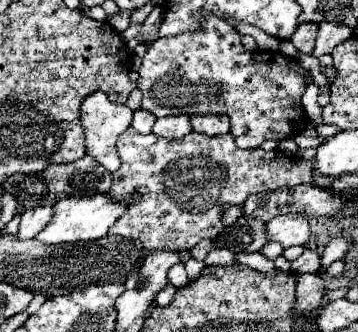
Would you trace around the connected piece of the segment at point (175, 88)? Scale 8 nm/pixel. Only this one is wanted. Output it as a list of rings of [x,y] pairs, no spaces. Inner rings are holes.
[[[208,17],[204,29],[196,33],[154,41],[144,55],[138,75],[142,109],[156,117],[224,113],[230,117],[230,131],[240,149],[256,149],[268,139],[292,139],[308,125],[302,95],[310,73],[298,59],[286,57],[280,51],[246,51],[240,43],[240,33],[218,17]],[[218,83],[224,89],[212,97],[208,89]]]

